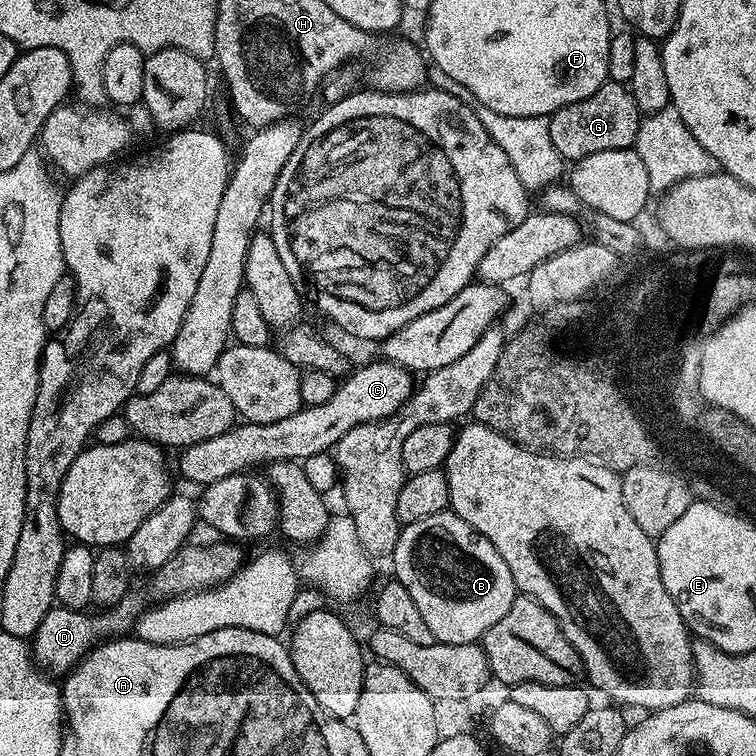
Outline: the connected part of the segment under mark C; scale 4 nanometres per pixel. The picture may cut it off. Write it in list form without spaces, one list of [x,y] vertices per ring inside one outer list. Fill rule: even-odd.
[[[377,358],[341,379],[334,394],[330,394],[329,400],[322,402],[322,406],[303,405],[290,414],[290,418],[282,418],[279,422],[240,422],[228,432],[183,449],[179,453],[180,472],[190,483],[207,486],[218,482],[218,478],[230,478],[235,472],[259,469],[256,468],[259,464],[267,466],[283,460],[303,462],[316,454],[331,453],[337,442],[354,430],[354,426],[373,424],[375,420],[395,416],[408,403],[413,391],[413,373],[394,362]]]

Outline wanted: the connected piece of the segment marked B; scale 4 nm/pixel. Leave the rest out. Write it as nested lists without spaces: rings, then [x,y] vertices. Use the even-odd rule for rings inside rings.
[[[445,510],[438,514],[430,514],[430,518],[422,518],[422,522],[414,522],[401,527],[396,549],[392,551],[390,563],[394,571],[394,579],[406,586],[410,598],[418,605],[422,619],[430,625],[437,642],[442,644],[475,644],[510,610],[516,601],[517,591],[514,578],[510,574],[510,566],[502,562],[502,554],[494,550],[494,546],[470,522],[458,518],[458,514]]]

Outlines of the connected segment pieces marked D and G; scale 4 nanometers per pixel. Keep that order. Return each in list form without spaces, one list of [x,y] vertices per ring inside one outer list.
[[[129,594],[118,602],[115,608],[100,610],[97,616],[87,616],[89,613],[75,608],[53,606],[42,618],[38,630],[30,637],[30,651],[33,660],[45,673],[67,674],[88,655],[91,648],[109,639],[120,638],[133,631],[136,617],[142,611],[142,603],[136,594]]]
[[[609,82],[594,90],[590,98],[570,102],[570,106],[562,106],[562,110],[553,112],[548,117],[550,139],[554,142],[554,150],[558,150],[563,160],[575,162],[590,154],[598,154],[598,150],[632,148],[638,138],[641,119],[642,113],[634,102],[631,88]]]

